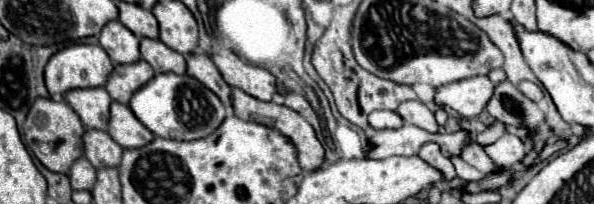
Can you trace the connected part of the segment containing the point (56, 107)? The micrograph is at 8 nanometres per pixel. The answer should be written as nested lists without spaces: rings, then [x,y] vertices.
[[[37,98],[35,104],[31,106],[27,120],[23,124],[23,140],[27,148],[35,154],[35,158],[51,172],[69,172],[71,164],[83,156],[83,136],[85,128],[79,120],[79,116],[69,108],[67,102],[55,102],[49,98]]]

